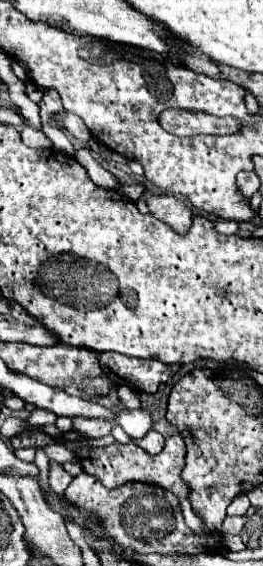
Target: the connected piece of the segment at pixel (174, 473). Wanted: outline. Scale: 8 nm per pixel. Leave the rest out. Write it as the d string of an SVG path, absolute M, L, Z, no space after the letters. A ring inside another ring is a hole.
M180 435L168 437L164 449L158 455L150 455L146 453L142 447L138 447L136 443L128 443L128 445L120 445L120 443L112 443L108 447L98 447L98 449L80 449L76 453L78 461L82 463L84 471L94 475L104 487L114 489L120 487L124 483L130 481L144 481L150 485L160 485L168 491L172 491L180 501L188 497L188 485L184 485L182 479L182 469L184 469L184 457L186 457L186 445L182 441Z

